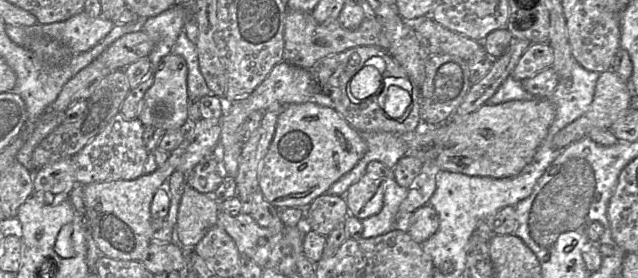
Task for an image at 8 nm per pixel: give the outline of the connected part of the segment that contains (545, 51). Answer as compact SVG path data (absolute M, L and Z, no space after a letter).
M532 43L519 59L511 76L523 81L552 66L554 55L549 44Z

